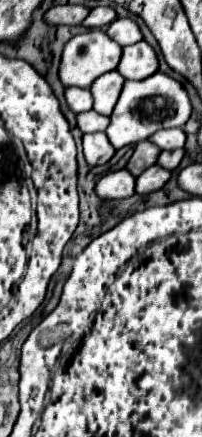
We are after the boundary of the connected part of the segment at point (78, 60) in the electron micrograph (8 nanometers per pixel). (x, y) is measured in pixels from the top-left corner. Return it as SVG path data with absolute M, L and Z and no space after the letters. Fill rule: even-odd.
M94 29L64 45L58 75L64 87L90 87L98 75L114 71L116 61L120 61L120 45L102 29Z

